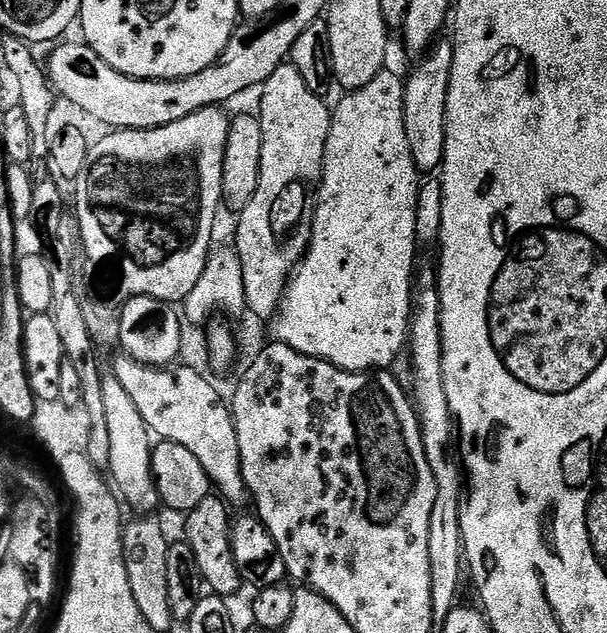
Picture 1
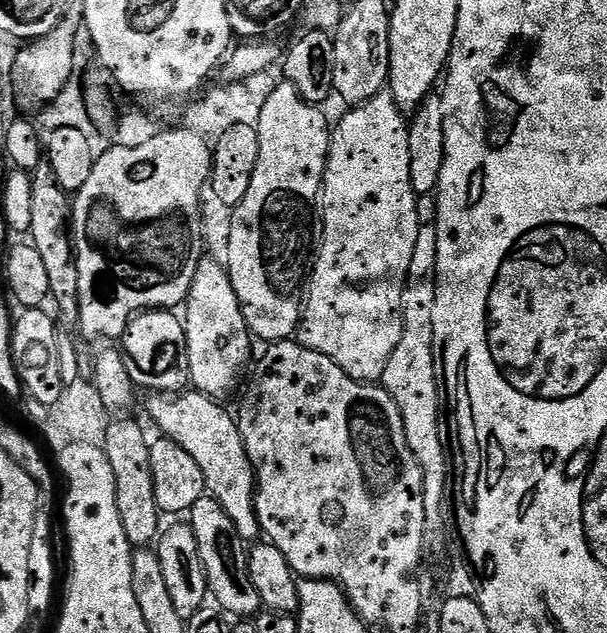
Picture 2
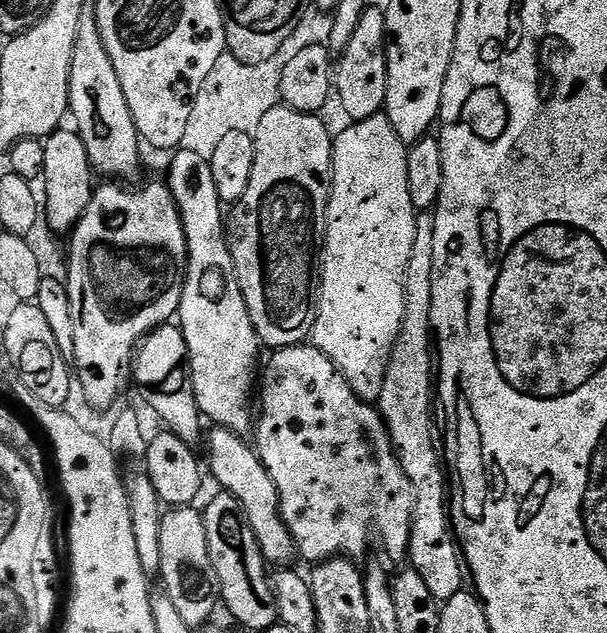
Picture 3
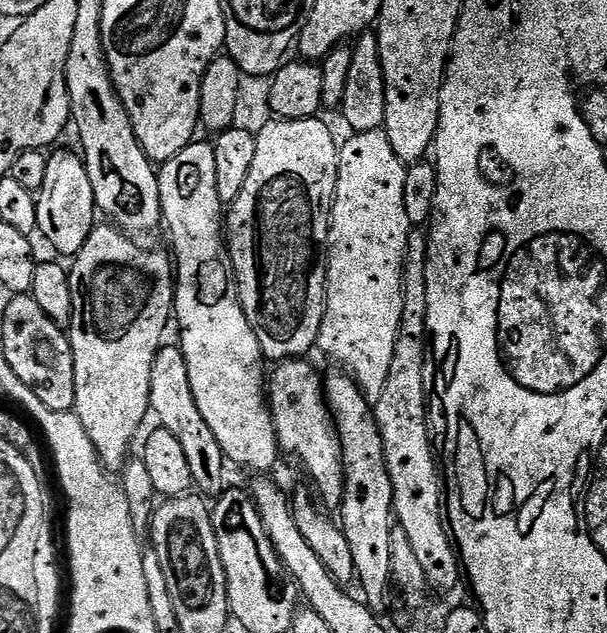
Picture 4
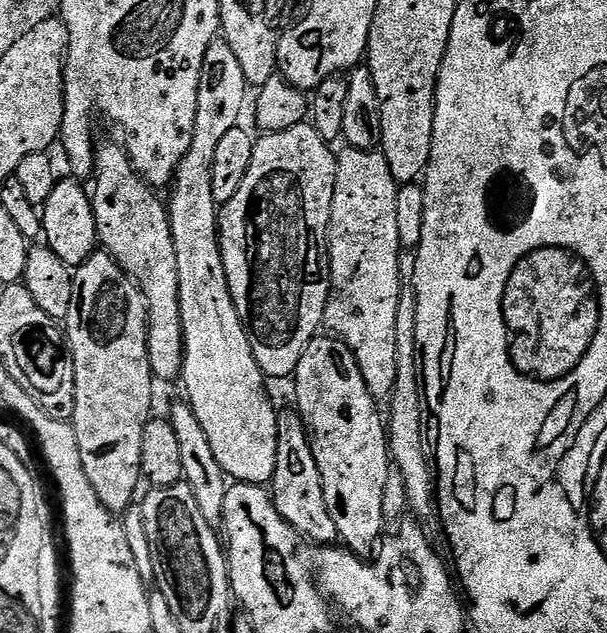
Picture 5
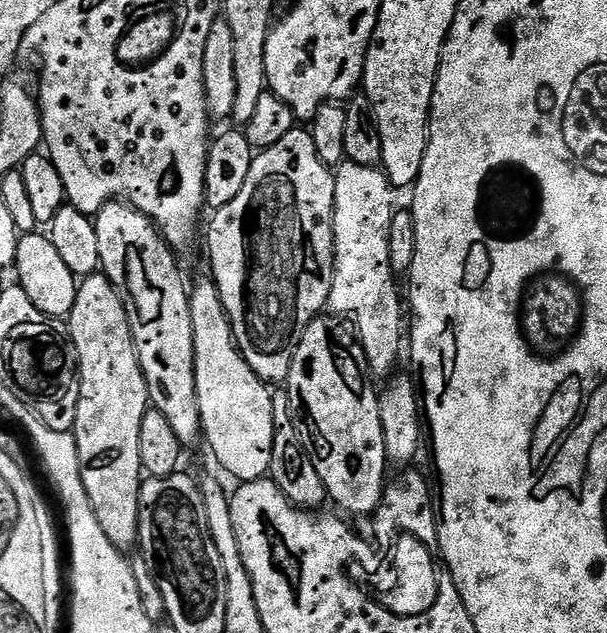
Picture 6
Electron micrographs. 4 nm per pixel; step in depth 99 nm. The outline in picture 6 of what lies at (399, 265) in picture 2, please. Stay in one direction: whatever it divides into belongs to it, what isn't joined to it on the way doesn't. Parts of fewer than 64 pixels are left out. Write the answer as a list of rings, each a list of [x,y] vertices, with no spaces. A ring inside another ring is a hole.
[[[347,158],[335,165],[332,233],[336,261],[332,267],[328,308],[352,325],[366,354],[369,373],[381,378],[397,371],[400,335],[406,332],[402,292],[396,289],[398,276],[390,266],[392,195],[392,183],[379,167],[358,166],[358,162]]]

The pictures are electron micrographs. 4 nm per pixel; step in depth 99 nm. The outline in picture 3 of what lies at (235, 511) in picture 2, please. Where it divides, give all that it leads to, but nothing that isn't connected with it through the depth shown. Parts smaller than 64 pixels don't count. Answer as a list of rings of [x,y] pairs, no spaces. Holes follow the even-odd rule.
[[[219,426],[213,427],[207,433],[206,444],[208,440],[208,460],[206,456],[206,468],[212,476],[221,485],[223,491],[229,492],[230,495],[236,497],[236,501],[242,506],[244,516],[250,522],[250,530],[254,530],[254,538],[258,538],[258,546],[262,550],[265,561],[272,566],[288,566],[293,562],[292,559],[297,559],[296,543],[292,540],[290,530],[286,526],[286,522],[280,513],[280,499],[278,498],[278,490],[274,486],[274,478],[270,478],[270,474],[266,470],[266,466],[260,461],[256,455],[256,449],[251,443],[248,444],[237,433],[222,428]]]

